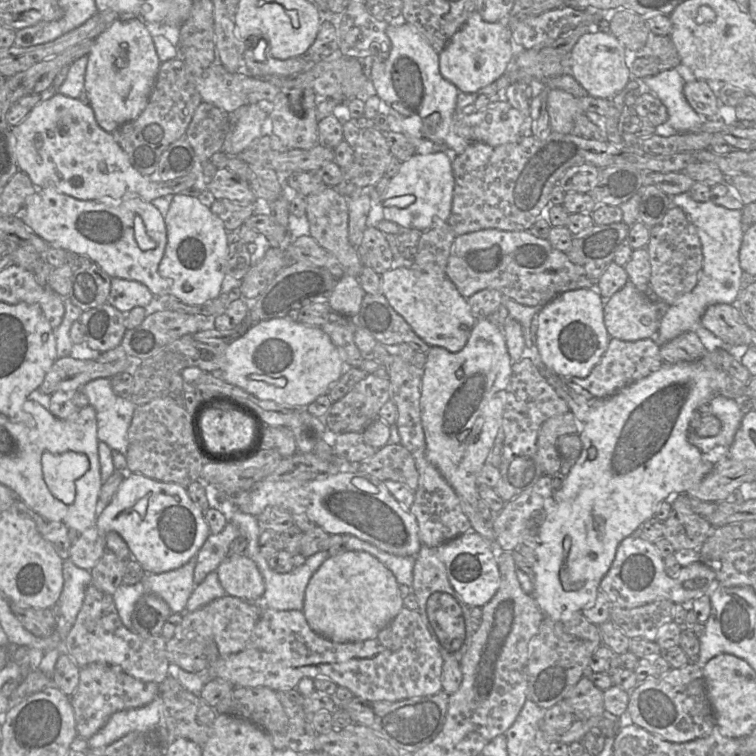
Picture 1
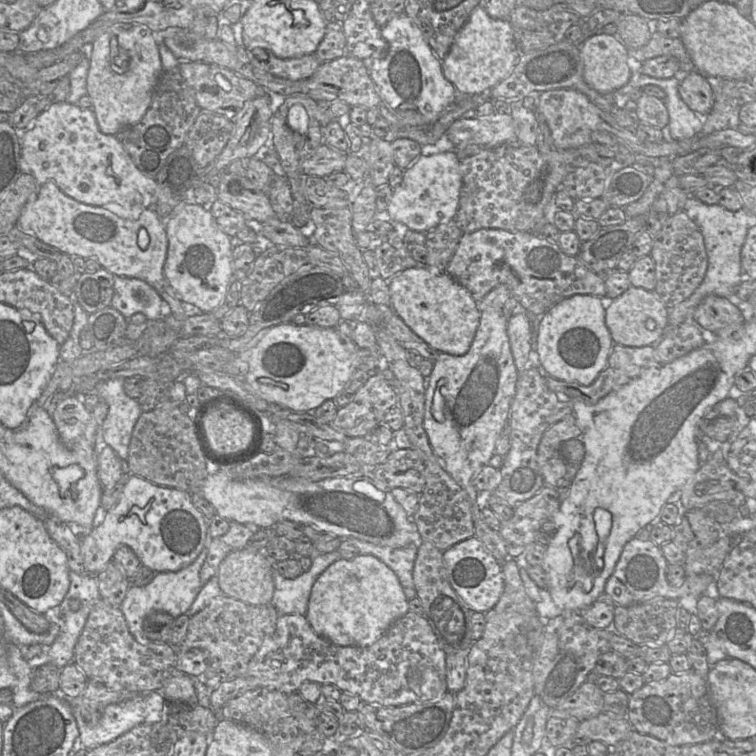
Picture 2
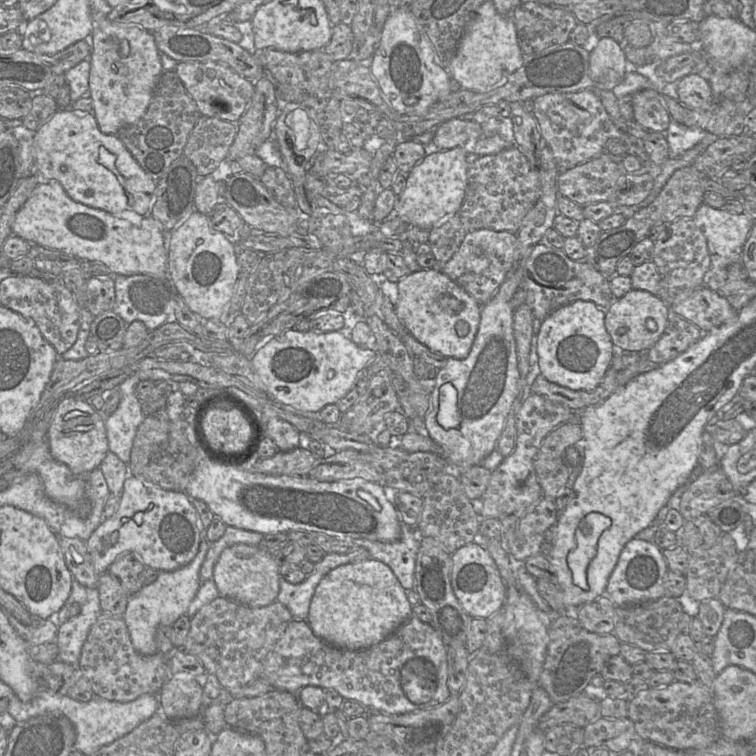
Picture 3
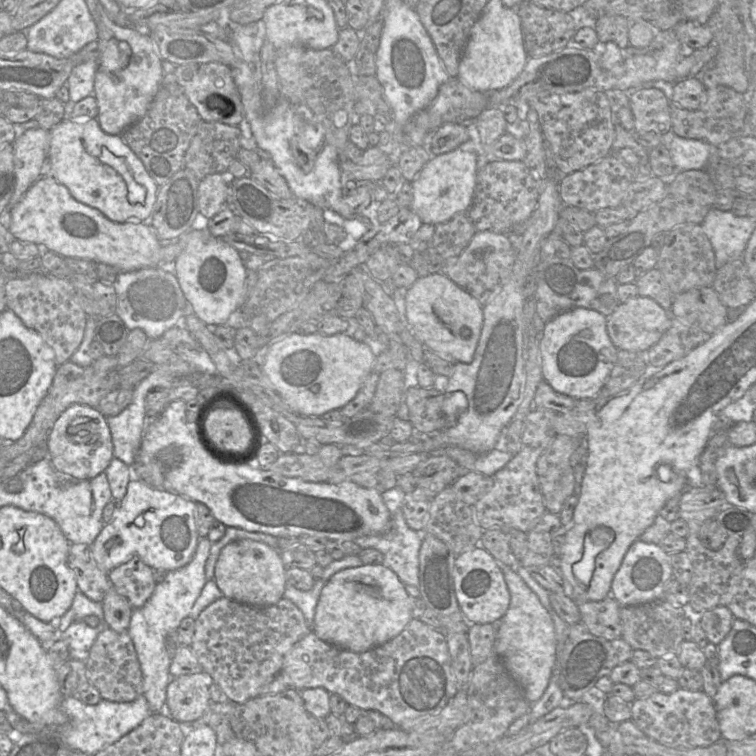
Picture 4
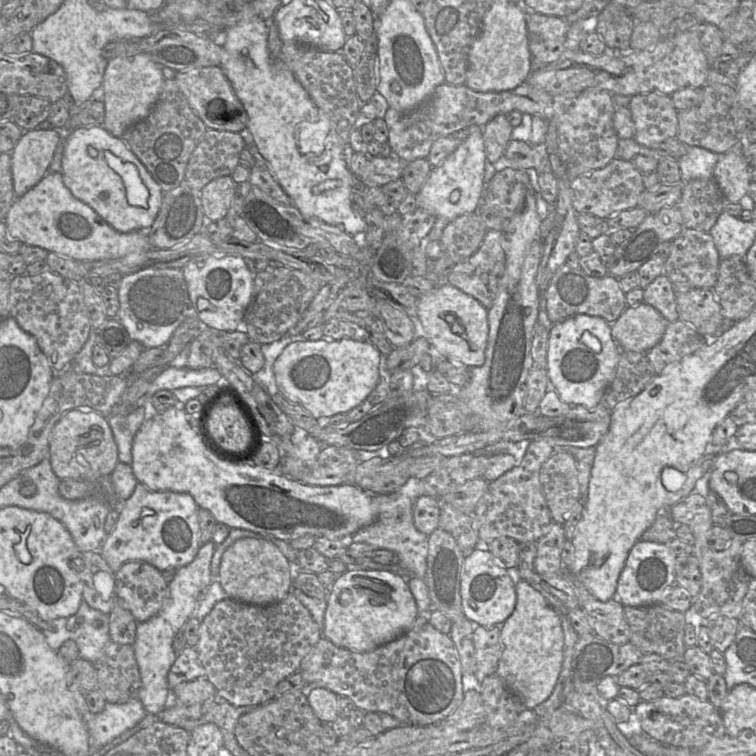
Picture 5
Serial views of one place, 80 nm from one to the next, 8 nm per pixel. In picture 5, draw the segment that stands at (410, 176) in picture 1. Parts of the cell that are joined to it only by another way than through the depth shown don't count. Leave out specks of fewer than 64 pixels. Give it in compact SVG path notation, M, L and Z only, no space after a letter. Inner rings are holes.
M482 130L475 131L440 166L432 167L421 190L415 195L418 207L449 221L462 214L475 212L483 191L486 160Z

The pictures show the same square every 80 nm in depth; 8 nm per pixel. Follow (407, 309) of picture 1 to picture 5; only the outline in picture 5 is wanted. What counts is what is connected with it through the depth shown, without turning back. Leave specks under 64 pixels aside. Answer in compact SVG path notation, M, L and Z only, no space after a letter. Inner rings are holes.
M442 282L418 298L417 314L422 324L422 334L435 353L468 368L484 363L489 332L488 309L474 297L448 282Z

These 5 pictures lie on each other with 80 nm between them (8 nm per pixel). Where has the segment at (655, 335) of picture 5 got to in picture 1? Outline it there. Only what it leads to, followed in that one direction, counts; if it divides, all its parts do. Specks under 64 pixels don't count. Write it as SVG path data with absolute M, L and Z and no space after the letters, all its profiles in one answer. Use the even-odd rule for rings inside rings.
M628 282L604 305L604 323L611 338L622 341L653 338L659 330L664 308L665 304L656 300L649 289L640 289Z

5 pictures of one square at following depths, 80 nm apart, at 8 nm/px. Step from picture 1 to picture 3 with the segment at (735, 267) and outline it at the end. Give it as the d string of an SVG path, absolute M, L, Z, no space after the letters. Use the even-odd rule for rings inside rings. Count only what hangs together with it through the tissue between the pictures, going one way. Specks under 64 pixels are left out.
M704 203L698 208L693 220L706 238L711 259L710 269L705 275L703 286L718 292L725 283L728 267L741 261L744 244L755 221L747 213L732 214L723 209L714 209Z

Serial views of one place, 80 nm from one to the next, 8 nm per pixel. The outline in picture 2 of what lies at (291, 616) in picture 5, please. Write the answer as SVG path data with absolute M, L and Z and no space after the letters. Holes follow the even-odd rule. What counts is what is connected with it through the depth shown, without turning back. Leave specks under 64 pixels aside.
M222 595L212 599L190 617L185 638L179 645L173 647L179 652L199 648L212 658L216 658L222 671L222 682L236 677L246 677L250 660L262 645L265 637L275 631L279 616L279 612L272 604L250 605Z

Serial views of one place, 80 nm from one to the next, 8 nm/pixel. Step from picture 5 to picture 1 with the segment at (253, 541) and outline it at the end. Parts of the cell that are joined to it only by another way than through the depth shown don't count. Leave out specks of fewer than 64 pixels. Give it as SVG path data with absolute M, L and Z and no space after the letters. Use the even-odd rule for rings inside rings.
M246 555L226 557L216 571L226 595L247 602L259 602L264 595L264 579L256 564Z

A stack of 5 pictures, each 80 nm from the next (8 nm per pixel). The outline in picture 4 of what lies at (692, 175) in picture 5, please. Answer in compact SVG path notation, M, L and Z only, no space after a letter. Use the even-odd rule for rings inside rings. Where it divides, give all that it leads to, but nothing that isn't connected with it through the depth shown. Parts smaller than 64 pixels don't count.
M674 133L669 151L678 171L703 170L716 147L704 140L683 138Z

